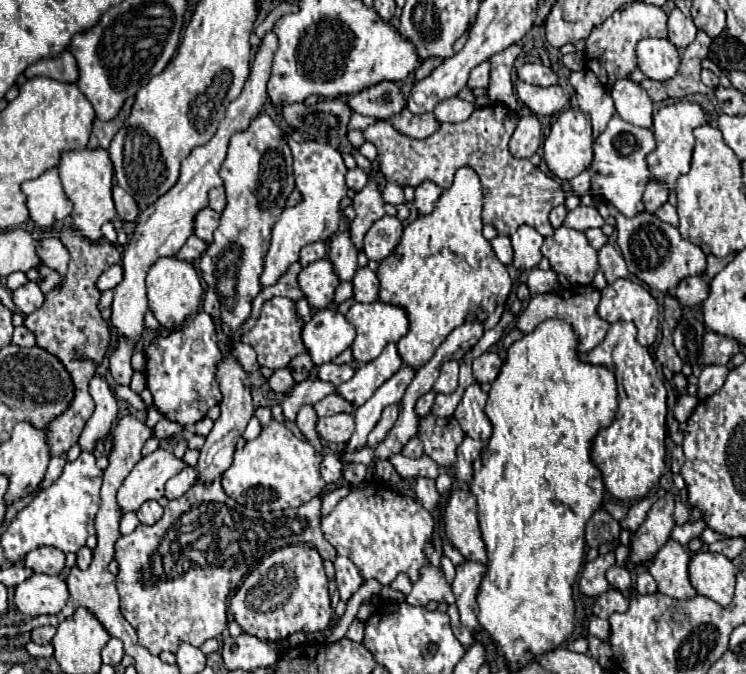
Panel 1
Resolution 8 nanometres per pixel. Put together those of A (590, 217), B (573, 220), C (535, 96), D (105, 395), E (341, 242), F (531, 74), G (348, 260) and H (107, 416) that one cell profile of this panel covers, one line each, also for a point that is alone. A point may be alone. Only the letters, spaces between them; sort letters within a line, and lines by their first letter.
A B
C
D H
E G
F

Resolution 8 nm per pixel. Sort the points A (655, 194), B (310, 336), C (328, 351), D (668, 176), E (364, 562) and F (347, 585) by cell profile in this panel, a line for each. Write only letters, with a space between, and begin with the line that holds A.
A
B C
D
E
F

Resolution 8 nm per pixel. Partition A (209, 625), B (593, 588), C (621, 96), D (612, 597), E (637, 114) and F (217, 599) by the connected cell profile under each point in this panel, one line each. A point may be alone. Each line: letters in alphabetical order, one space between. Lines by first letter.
A F
B
C E
D

